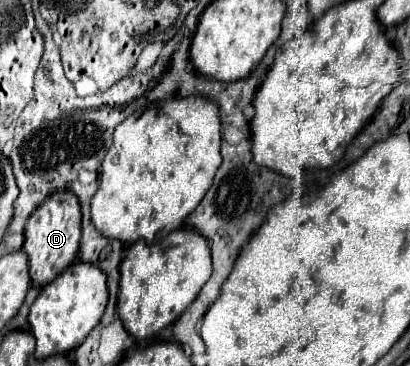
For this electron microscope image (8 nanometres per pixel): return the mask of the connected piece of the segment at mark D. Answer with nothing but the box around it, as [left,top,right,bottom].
[23,190,81,286]

